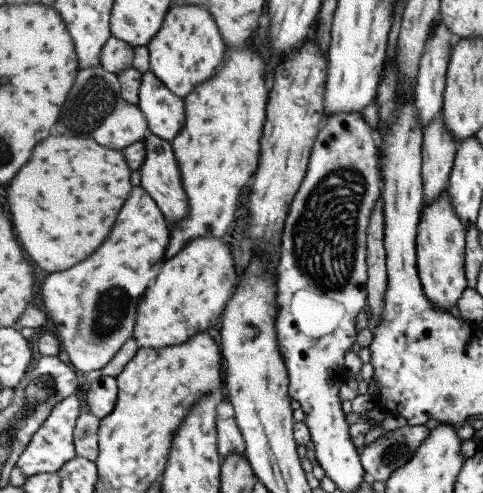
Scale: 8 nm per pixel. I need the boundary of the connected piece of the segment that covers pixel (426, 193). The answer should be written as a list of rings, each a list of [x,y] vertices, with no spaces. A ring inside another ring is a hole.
[[[441,114],[423,128],[420,174],[424,206],[446,192],[456,148],[453,138],[443,128]]]

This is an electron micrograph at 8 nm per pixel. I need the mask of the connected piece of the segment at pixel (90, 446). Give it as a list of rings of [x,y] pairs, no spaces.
[[[81,411],[77,416],[73,426],[72,444],[76,457],[82,457],[89,462],[94,462],[97,458],[97,428],[100,420],[91,412]]]

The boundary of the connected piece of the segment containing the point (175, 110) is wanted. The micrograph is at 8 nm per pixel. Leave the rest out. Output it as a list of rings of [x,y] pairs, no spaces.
[[[149,70],[141,76],[136,106],[145,118],[148,131],[160,140],[170,144],[181,131],[184,122],[183,98],[169,92]]]

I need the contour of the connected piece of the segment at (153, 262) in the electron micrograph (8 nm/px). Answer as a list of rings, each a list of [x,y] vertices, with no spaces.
[[[140,186],[132,187],[129,197],[117,214],[117,220],[109,236],[101,242],[101,245],[78,264],[63,271],[49,273],[45,277],[41,286],[45,316],[55,325],[61,350],[65,351],[69,362],[77,372],[86,374],[93,370],[100,370],[113,358],[121,345],[131,338],[136,318],[136,305],[142,298],[145,288],[155,281],[159,268],[163,265],[169,232],[169,226],[161,210],[149,198],[147,192]]]

